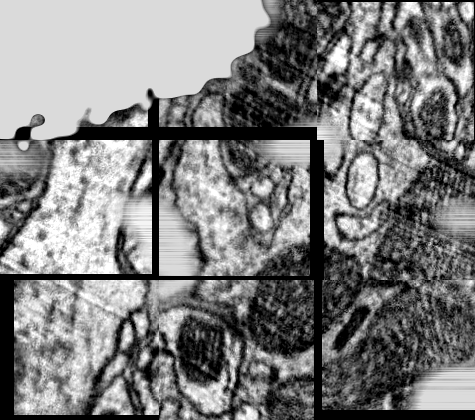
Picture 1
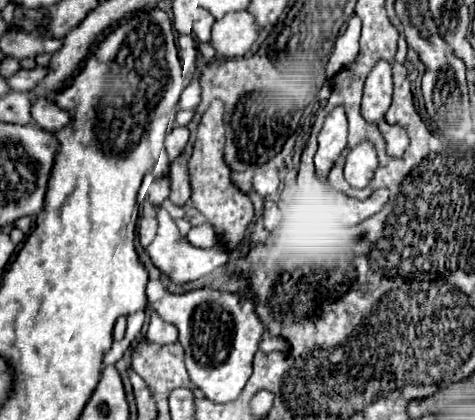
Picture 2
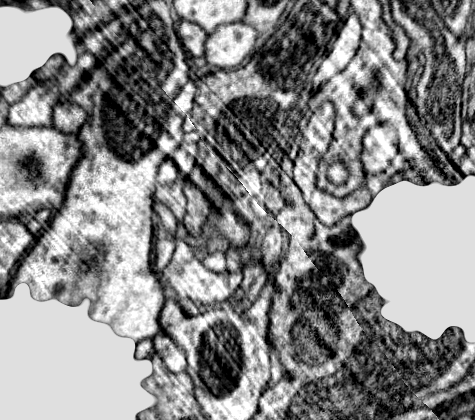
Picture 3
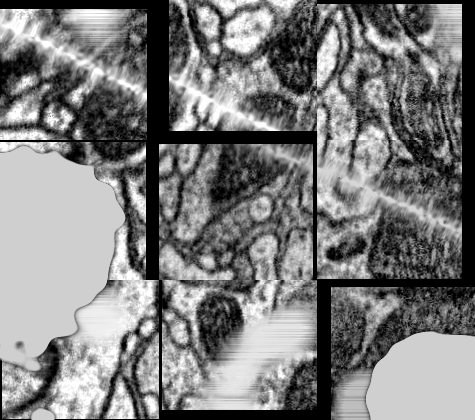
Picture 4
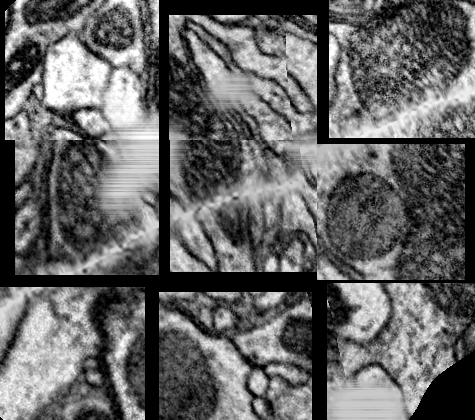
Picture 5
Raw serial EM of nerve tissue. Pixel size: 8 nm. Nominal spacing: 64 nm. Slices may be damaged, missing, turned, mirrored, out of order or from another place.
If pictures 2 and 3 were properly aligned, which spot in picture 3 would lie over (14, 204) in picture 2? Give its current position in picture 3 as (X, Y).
(29, 202)

